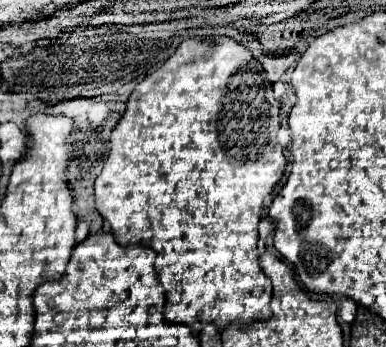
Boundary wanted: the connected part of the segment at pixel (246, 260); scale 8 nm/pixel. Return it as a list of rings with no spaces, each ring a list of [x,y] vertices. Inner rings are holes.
[[[221,36],[219,40],[201,40],[201,38],[187,38],[183,40],[171,58],[151,76],[147,76],[143,82],[139,82],[133,90],[133,94],[127,100],[127,110],[117,122],[117,126],[111,130],[111,150],[105,158],[103,170],[99,178],[95,180],[95,204],[97,210],[105,220],[111,224],[111,232],[115,240],[121,246],[127,246],[131,242],[145,242],[151,246],[159,256],[155,258],[155,270],[159,274],[159,282],[165,288],[167,304],[165,304],[165,318],[169,322],[177,324],[193,324],[193,322],[215,322],[217,326],[229,326],[235,322],[247,324],[255,320],[267,320],[271,316],[271,282],[269,276],[261,270],[257,258],[257,224],[261,220],[261,206],[267,194],[271,194],[273,186],[283,178],[285,174],[285,152],[283,146],[277,142],[277,130],[281,126],[279,118],[279,102],[273,96],[271,82],[267,80],[267,74],[259,60],[251,54],[251,50],[237,42],[231,36]]]

